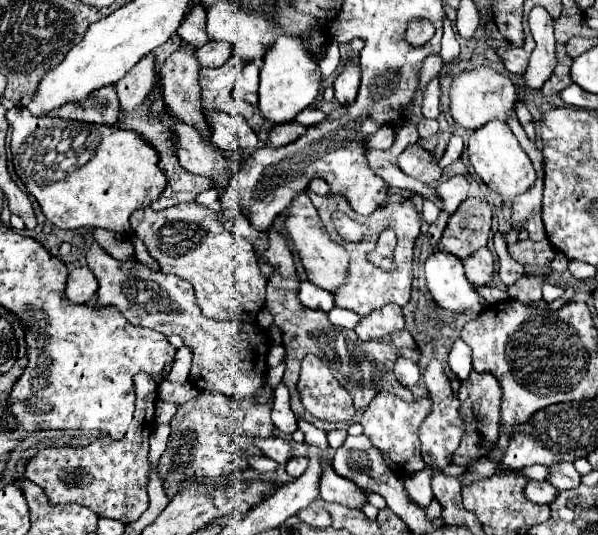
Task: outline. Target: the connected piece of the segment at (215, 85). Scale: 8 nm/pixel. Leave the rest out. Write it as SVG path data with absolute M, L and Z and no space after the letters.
M232 56L226 64L212 70L200 70L200 88L202 88L202 112L220 110L220 112L232 112L236 114L236 102L232 98L232 88L238 76L238 70L244 66L244 62L236 56Z

